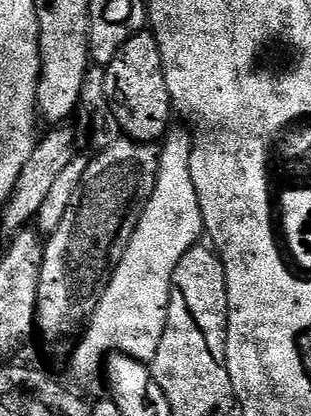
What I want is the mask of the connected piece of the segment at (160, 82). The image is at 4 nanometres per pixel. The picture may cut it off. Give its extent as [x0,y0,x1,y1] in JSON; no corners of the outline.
[110,33,174,145]

